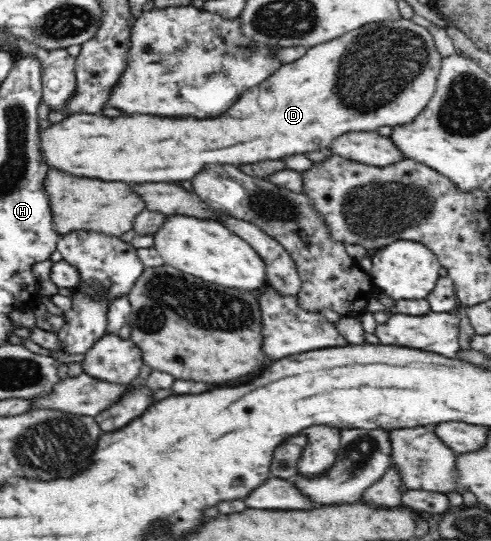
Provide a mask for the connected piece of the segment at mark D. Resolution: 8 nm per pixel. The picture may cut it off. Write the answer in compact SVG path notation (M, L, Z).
M385 19L364 24L362 27L356 28L355 31L347 31L347 34L339 36L335 40L317 44L317 46L307 49L301 58L294 60L292 63L282 64L268 79L245 91L243 96L225 112L225 116L209 118L209 120L197 120L197 118L159 118L159 116L147 116L147 114L145 116L106 118L101 114L81 113L70 115L62 122L51 123L45 128L39 128L39 134L37 135L39 135L39 141L41 141L41 144L39 144L41 145L41 155L43 155L43 161L45 161L48 169L57 168L57 170L69 172L73 176L81 176L81 178L121 180L121 182L129 182L129 184L156 182L180 184L183 180L192 180L200 170L212 165L255 164L264 160L279 160L285 158L285 156L293 156L293 154L304 154L305 152L315 152L321 150L321 148L328 148L337 136L347 134L347 132L373 132L379 126L399 126L399 124L413 122L413 118L423 112L423 108L428 106L428 102L433 96L441 65L442 56L428 28L414 23L411 19Z

